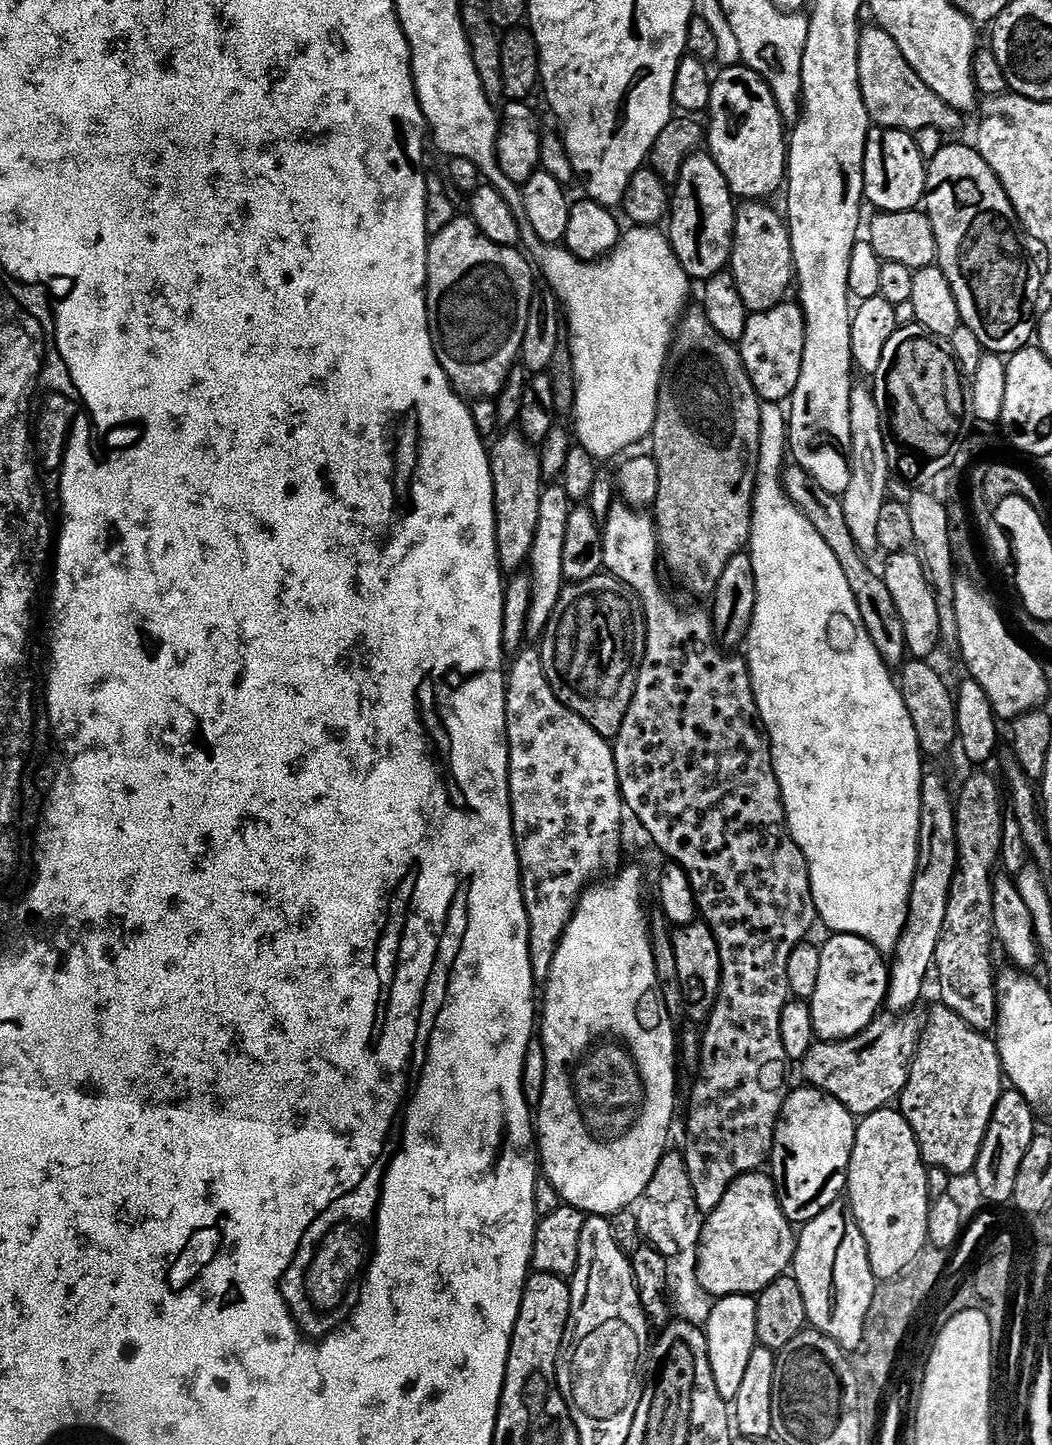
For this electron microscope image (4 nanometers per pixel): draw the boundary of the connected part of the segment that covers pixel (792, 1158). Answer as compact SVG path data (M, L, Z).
M803 1087L783 1097L770 1151L776 1199L785 1218L796 1226L807 1224L824 1207L841 1199L848 1183L848 1163L858 1123L846 1106L819 1088Z

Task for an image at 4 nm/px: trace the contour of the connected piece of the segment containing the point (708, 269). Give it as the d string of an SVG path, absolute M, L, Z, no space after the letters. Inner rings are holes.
M689 155L679 165L681 168L676 176L676 189L673 187L670 192L670 219L666 227L668 243L680 267L684 269L685 277L692 279L693 276L699 282L706 282L729 267L732 231L736 228L738 211L737 205L732 205L734 197L728 189L726 178L718 170L711 155L703 155Z

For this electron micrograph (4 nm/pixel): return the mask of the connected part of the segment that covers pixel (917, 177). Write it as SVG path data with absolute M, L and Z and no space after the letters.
M873 127L864 141L862 192L880 212L911 212L926 196L926 156L916 145L917 137L898 129Z

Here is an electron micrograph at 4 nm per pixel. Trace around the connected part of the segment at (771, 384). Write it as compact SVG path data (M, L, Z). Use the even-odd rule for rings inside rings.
M781 302L775 308L749 315L746 330L738 341L738 360L742 368L748 371L747 383L750 385L751 391L755 392L757 397L764 402L767 400L787 401L800 377L804 346L804 316L799 303L788 303Z

